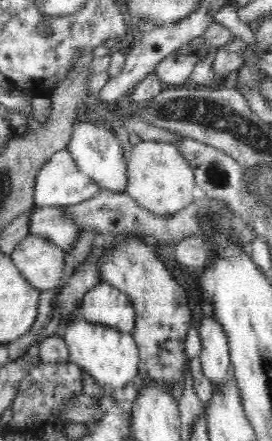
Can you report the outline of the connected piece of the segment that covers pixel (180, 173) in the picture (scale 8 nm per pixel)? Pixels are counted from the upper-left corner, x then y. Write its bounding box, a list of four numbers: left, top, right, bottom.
[124,140,195,217]

